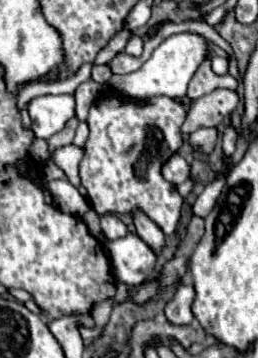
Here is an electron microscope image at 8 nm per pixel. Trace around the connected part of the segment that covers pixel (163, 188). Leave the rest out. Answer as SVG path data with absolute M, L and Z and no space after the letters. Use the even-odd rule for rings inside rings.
M101 95L97 103L91 105L89 117L87 117L91 133L85 143L85 157L79 165L79 177L81 177L81 185L87 189L89 203L97 215L105 215L105 213L131 215L135 209L141 209L163 229L165 235L171 235L179 221L183 197L175 191L173 183L163 179L161 167L181 147L179 129L185 121L189 107L175 103L169 97L153 97L143 101L147 101L147 105L137 107L133 103L127 103L123 95Z

